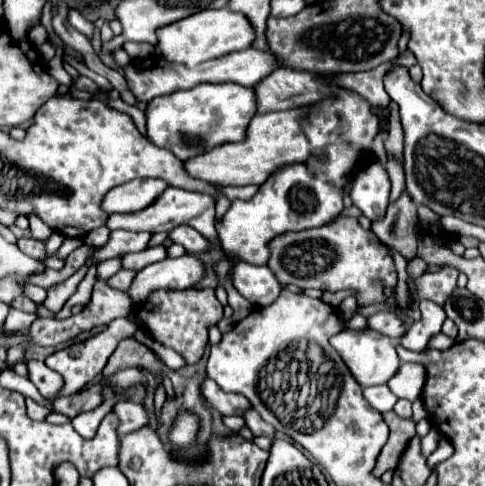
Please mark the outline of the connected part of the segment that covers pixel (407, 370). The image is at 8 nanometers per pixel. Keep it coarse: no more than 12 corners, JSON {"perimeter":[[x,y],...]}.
{"perimeter":[[402,363],[390,391],[414,401],[424,387],[424,367]]}

